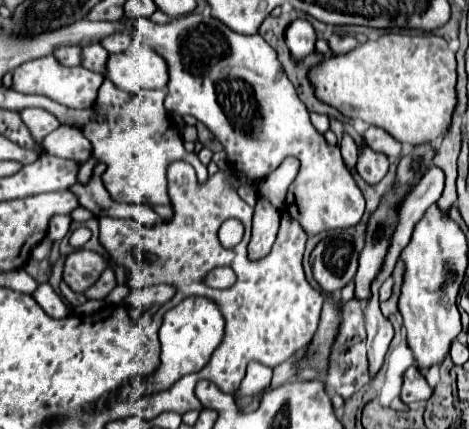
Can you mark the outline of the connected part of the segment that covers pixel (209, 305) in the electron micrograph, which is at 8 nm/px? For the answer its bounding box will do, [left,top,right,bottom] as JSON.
[119,296,225,400]

